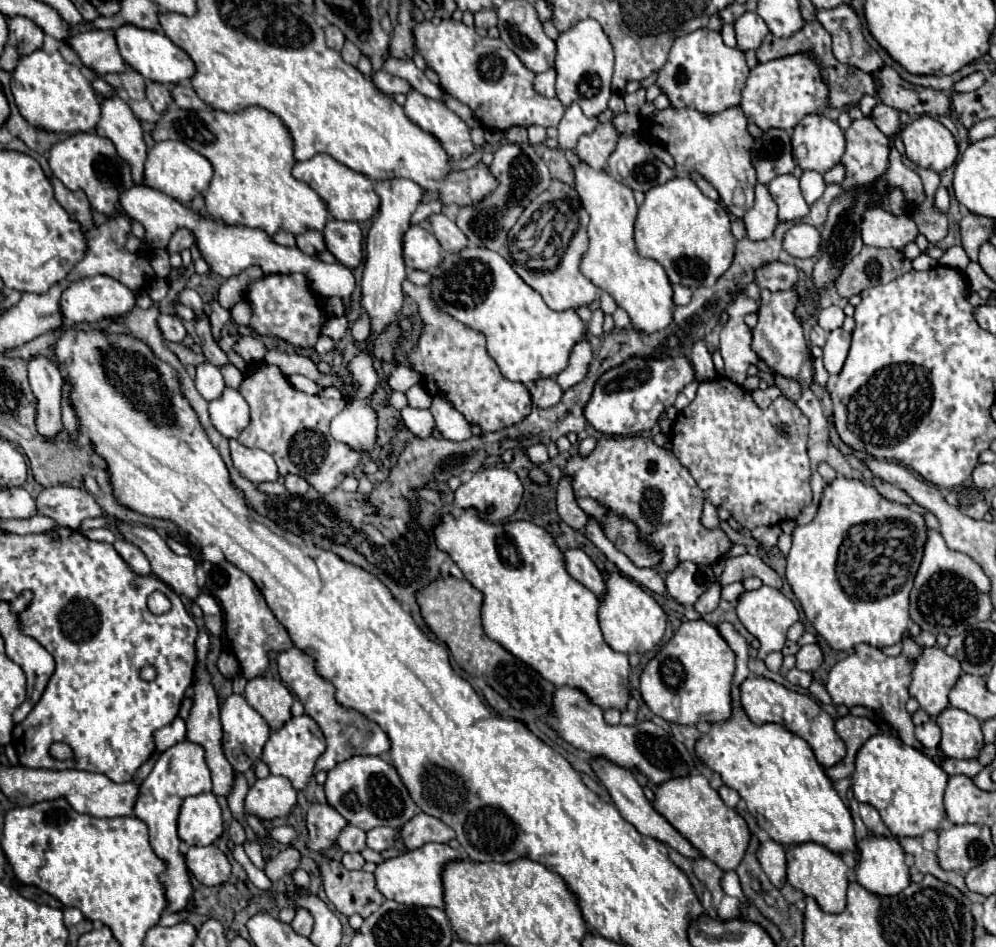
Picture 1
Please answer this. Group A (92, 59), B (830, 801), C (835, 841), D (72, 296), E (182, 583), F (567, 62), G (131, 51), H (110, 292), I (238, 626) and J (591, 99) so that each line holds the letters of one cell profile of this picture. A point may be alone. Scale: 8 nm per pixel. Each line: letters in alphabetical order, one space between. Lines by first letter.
A
B C
D H
E
F J
G
I

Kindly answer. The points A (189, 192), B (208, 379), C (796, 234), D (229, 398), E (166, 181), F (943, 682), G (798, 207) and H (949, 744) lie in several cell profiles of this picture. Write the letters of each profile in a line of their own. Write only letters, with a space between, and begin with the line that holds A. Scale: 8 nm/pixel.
A E
B
C
D
F
G
H

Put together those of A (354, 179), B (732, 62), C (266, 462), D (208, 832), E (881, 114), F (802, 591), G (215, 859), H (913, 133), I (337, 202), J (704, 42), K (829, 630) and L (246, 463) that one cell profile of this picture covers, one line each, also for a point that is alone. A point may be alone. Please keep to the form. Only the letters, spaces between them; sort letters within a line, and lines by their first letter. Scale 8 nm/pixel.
A I
B J
C L
D
E
F K
G
H

